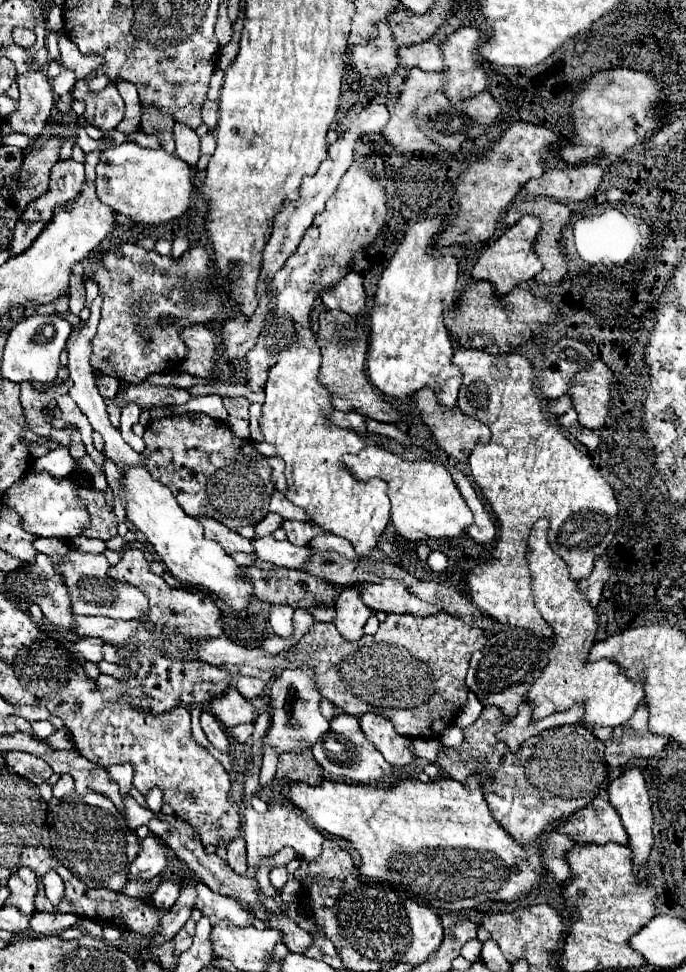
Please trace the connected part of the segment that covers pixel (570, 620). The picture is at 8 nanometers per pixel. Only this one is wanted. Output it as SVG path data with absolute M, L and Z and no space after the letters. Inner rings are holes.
M540 518L528 538L528 564L534 584L536 606L554 628L554 646L548 654L550 662L544 668L542 676L528 690L528 700L534 706L534 720L546 718L554 712L568 710L572 704L584 704L586 714L582 724L590 726L620 726L634 714L636 706L644 700L646 692L642 690L642 680L630 680L626 670L612 660L588 662L586 656L596 638L598 630L598 610L590 600L580 592L578 580L570 580L570 570L566 562L550 548L548 544L548 520Z

